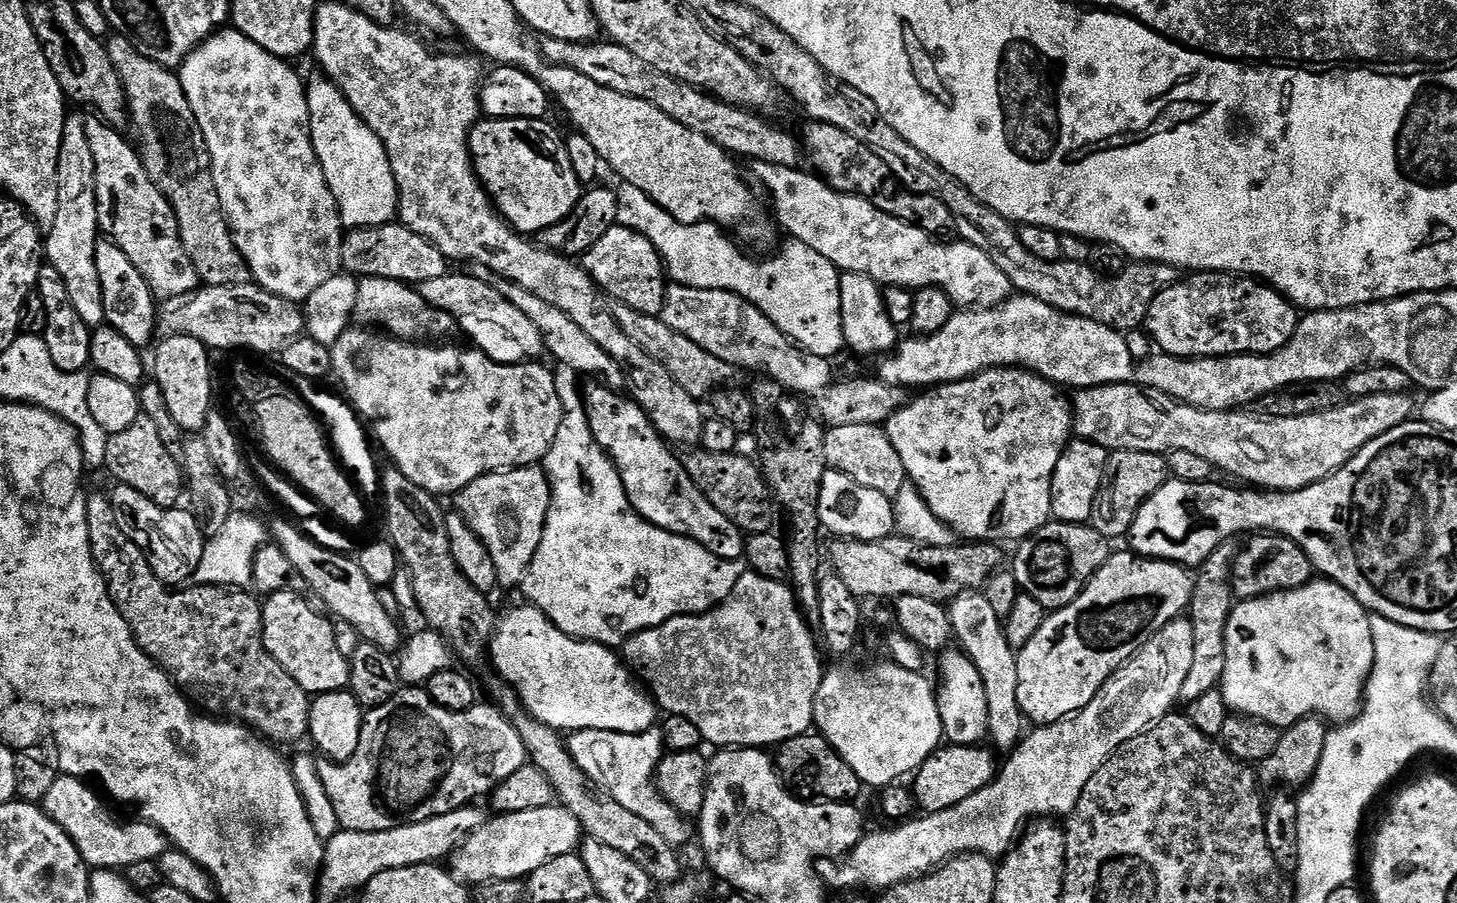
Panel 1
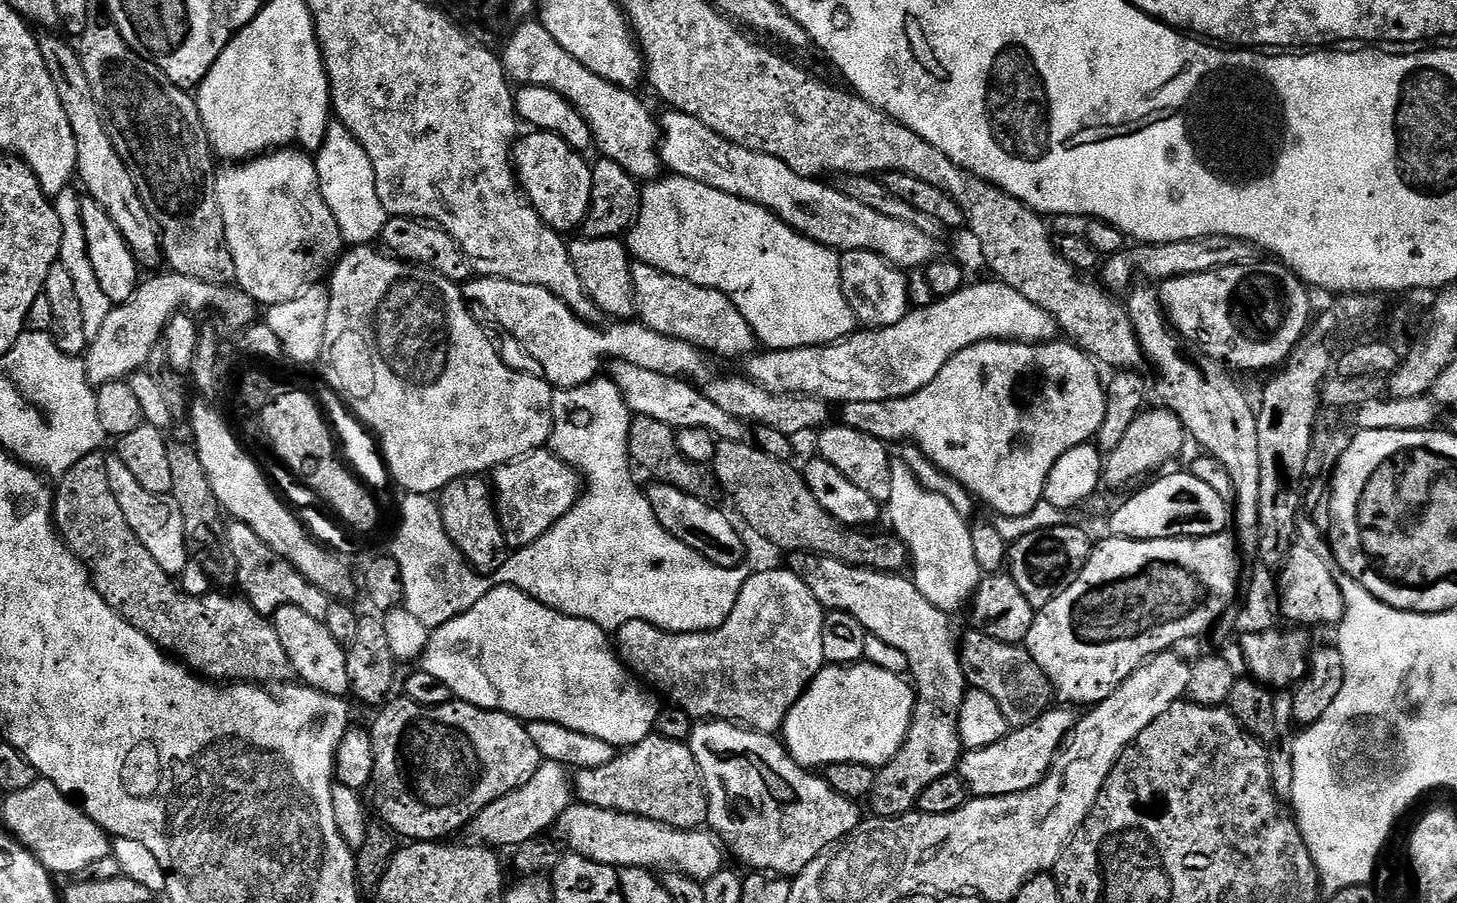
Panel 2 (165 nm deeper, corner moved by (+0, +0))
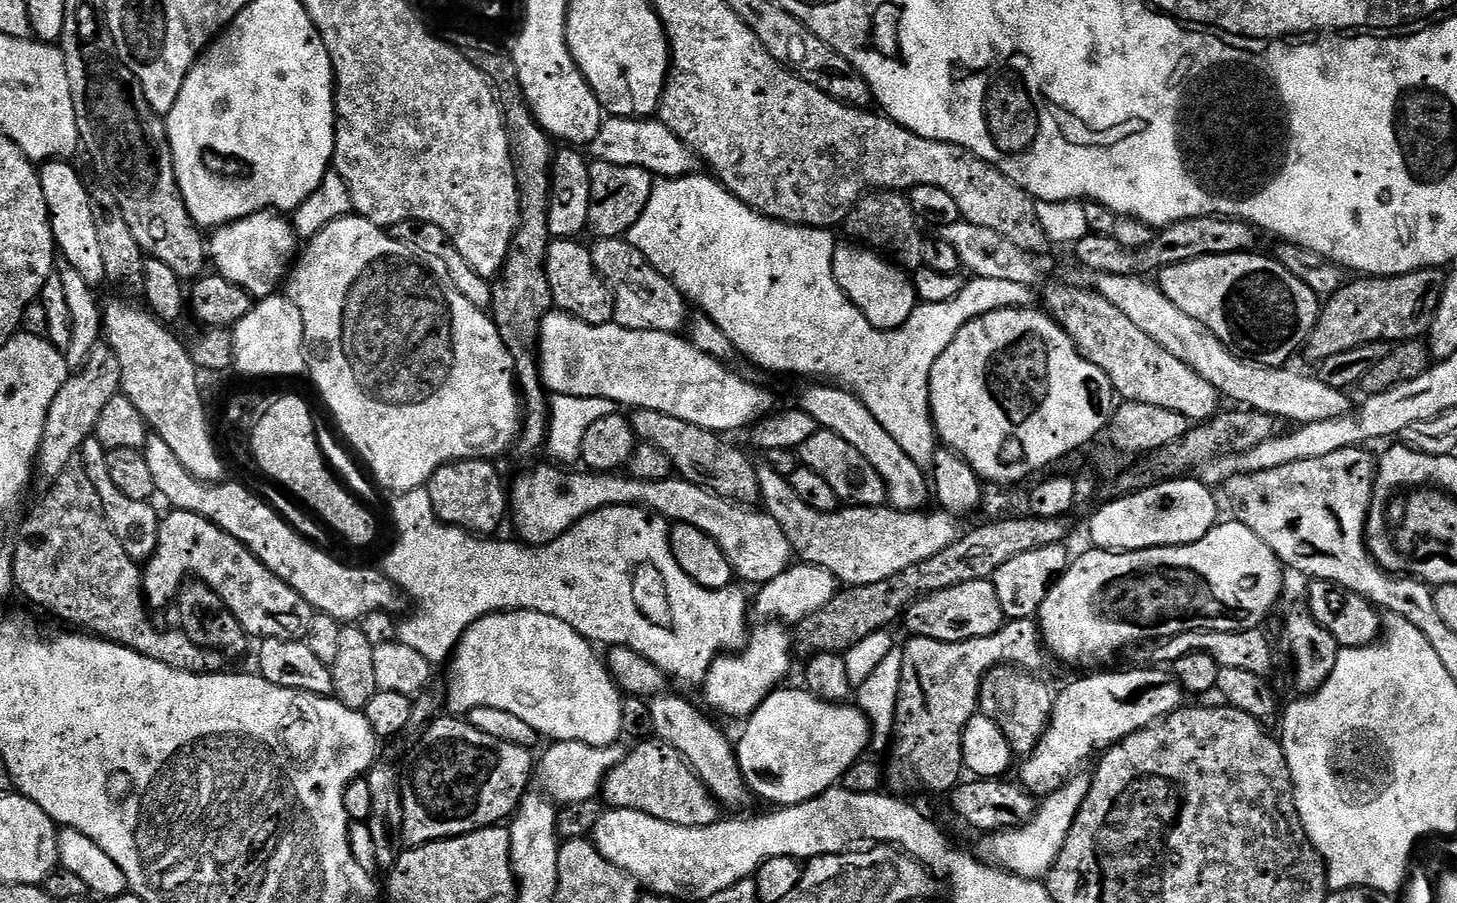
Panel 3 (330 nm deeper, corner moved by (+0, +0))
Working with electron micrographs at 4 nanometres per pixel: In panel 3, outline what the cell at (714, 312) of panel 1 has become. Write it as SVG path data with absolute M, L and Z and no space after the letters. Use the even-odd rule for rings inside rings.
M597 239L595 243L590 248L592 261L612 289L615 323L630 330L679 333L684 319L685 324L689 319L690 304L683 294L666 277L658 274L658 270L654 270L654 266L650 266L644 255L627 239Z

